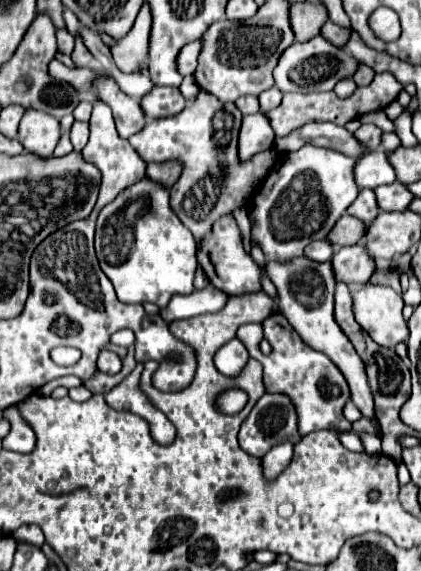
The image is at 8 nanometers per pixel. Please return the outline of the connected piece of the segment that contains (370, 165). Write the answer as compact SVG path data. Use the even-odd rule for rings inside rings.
M370 151L356 159L354 165L354 181L358 187L374 189L378 185L390 185L396 181L396 173L392 165L386 161L386 151Z

